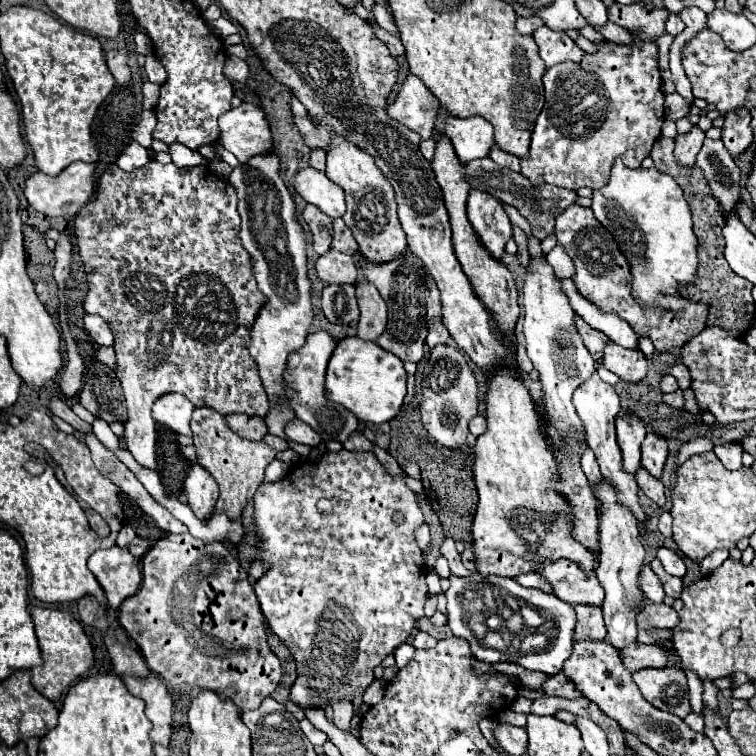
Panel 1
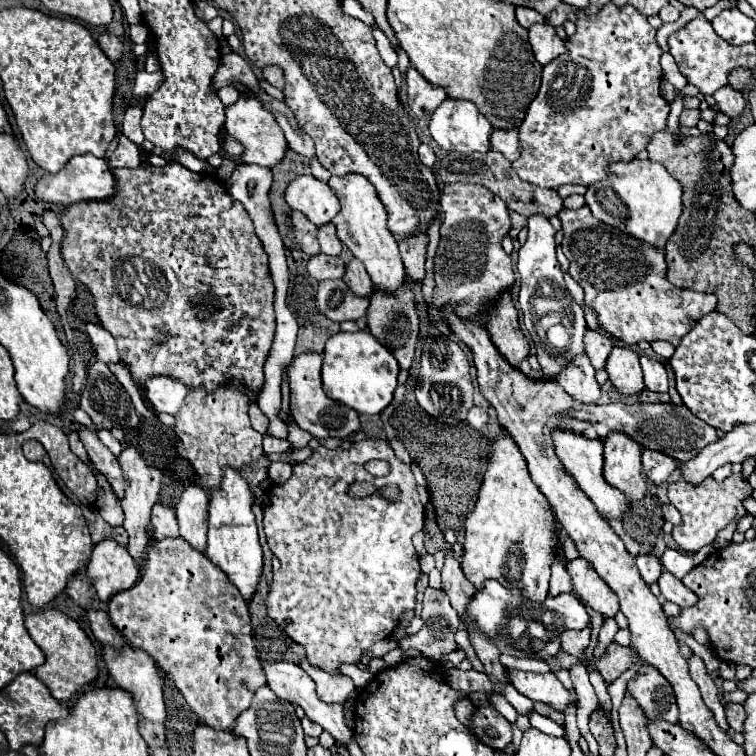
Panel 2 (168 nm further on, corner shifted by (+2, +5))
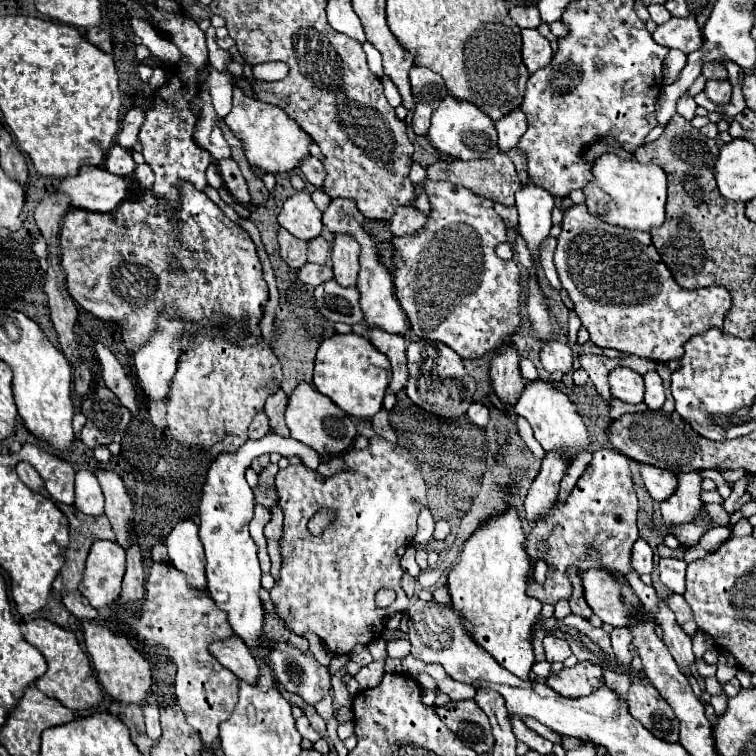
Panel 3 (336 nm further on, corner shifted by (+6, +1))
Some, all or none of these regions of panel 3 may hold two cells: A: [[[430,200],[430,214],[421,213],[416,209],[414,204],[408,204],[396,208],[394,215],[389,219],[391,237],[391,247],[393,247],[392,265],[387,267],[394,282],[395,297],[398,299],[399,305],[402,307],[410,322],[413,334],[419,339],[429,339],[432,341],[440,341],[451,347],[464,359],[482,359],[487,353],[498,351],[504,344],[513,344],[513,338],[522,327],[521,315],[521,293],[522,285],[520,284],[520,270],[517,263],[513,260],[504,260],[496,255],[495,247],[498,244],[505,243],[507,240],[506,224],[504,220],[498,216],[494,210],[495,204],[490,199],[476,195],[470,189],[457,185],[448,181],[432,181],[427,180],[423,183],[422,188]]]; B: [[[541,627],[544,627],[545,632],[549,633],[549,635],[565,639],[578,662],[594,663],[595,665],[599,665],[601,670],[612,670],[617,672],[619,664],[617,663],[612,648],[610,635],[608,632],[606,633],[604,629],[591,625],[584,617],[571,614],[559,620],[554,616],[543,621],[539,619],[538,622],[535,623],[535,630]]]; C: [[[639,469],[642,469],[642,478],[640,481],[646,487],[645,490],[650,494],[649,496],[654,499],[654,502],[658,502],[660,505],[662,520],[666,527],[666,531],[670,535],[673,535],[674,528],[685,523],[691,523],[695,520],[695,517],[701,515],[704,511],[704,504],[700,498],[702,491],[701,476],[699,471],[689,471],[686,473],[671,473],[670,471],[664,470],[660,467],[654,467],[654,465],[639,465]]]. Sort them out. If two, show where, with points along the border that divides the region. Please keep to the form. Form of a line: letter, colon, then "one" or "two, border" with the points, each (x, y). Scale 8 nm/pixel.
A: two, border (427, 216), (423, 225), (411, 234), (393, 236)
B: one
C: two, border (677, 475), (675, 489), (659, 503)

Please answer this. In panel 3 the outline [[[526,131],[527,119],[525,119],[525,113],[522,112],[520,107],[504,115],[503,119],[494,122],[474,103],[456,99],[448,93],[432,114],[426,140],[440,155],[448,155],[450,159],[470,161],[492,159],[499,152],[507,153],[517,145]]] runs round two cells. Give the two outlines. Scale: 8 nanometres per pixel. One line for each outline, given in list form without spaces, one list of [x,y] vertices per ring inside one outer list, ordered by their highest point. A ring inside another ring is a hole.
[[[449,93],[432,114],[426,140],[440,155],[448,155],[450,159],[456,158],[466,161],[492,159],[500,152],[494,120],[485,115],[474,103],[456,99]]]
[[[515,108],[504,115],[503,119],[495,122],[498,134],[498,145],[500,152],[507,153],[520,141],[521,137],[527,131],[527,119],[521,108]]]

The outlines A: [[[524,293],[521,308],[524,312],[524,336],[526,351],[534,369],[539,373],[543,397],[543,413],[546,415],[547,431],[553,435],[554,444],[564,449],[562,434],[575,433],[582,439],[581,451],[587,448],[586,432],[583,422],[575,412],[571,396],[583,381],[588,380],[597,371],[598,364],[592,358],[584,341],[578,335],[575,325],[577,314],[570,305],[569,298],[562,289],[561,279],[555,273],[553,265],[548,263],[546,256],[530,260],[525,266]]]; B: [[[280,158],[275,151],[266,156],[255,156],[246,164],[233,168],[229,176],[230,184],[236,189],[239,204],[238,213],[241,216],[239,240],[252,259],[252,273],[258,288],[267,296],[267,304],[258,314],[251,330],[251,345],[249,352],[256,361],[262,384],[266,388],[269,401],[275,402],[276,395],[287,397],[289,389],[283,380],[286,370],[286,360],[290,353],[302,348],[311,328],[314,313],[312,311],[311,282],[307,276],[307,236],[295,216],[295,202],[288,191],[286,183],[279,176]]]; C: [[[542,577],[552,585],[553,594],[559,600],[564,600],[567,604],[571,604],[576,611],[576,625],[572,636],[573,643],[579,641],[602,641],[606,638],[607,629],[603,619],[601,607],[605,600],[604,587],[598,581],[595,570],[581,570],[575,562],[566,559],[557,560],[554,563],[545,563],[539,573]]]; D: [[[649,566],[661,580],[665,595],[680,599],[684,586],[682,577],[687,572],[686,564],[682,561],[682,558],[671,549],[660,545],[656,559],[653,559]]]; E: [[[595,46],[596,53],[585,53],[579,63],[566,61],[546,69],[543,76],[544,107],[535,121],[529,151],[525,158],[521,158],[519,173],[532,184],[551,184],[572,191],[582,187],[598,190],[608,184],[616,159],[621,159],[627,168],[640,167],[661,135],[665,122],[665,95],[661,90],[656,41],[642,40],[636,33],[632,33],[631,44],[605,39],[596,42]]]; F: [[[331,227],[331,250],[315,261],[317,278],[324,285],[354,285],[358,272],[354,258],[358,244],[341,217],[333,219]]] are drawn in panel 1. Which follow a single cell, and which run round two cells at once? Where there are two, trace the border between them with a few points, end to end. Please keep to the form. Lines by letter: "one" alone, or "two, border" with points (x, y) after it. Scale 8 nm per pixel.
A: one
B: one
C: two, border (573, 606), (581, 603), (600, 608)
D: two, border (657, 556), (661, 565), (669, 573), (681, 577)
E: one
F: two, border (331, 249), (341, 251), (353, 258)

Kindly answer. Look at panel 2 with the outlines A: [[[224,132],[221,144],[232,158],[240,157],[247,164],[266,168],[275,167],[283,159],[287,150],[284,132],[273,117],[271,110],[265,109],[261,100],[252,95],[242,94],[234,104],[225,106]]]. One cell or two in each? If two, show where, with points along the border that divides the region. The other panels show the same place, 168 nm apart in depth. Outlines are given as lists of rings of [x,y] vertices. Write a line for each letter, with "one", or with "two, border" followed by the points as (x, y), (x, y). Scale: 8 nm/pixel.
A: two, border (224, 133), (233, 138), (242, 147), (239, 156)

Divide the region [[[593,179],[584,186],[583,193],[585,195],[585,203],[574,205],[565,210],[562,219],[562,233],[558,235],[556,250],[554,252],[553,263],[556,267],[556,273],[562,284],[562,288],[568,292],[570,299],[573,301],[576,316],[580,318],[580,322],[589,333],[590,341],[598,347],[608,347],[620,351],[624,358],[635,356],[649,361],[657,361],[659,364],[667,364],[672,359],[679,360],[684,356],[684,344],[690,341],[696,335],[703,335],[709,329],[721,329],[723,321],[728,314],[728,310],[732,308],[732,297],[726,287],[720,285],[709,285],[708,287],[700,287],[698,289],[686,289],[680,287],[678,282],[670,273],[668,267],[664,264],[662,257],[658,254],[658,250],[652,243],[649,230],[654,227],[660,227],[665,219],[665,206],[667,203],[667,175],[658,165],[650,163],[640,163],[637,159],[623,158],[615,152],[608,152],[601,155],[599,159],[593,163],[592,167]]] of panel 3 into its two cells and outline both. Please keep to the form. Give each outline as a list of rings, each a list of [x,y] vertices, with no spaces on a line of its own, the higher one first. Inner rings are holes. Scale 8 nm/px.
[[[608,152],[593,163],[592,176],[592,181],[583,188],[585,204],[591,215],[610,225],[645,232],[664,223],[667,175],[658,165],[640,163],[633,157],[623,158],[615,152]]]
[[[585,203],[572,204],[563,215],[562,233],[557,238],[553,263],[562,288],[573,301],[573,310],[594,345],[620,351],[624,358],[635,356],[667,364],[684,356],[684,344],[692,337],[703,335],[709,329],[722,328],[733,304],[728,289],[720,285],[698,289],[680,287],[654,247],[649,232],[610,225],[591,215]]]

